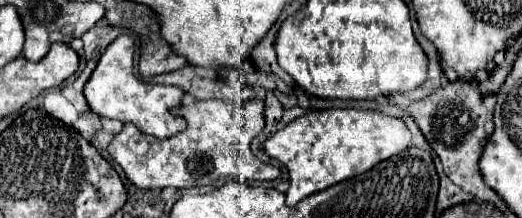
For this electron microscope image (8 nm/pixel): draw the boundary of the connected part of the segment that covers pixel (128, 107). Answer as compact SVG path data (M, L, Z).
M119 35L101 55L93 75L89 77L85 85L85 99L101 117L107 119L119 119L123 123L133 123L141 133L153 135L157 139L167 139L185 129L185 121L181 117L175 117L169 113L171 107L179 107L185 91L175 85L157 85L147 83L133 75L133 59L135 59L135 41L129 35Z

